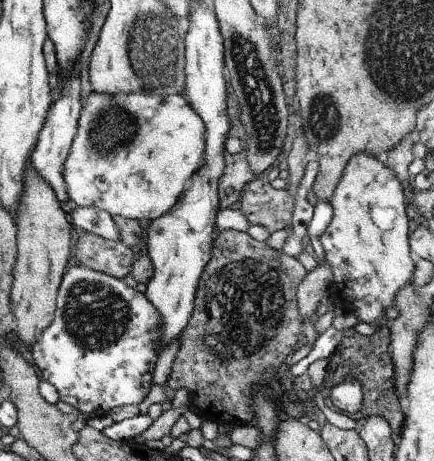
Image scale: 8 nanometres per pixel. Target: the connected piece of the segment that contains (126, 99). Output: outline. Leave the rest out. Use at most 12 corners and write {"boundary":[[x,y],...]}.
{"boundary":[[94,93],[68,200],[154,220],[201,166],[181,94]]}

